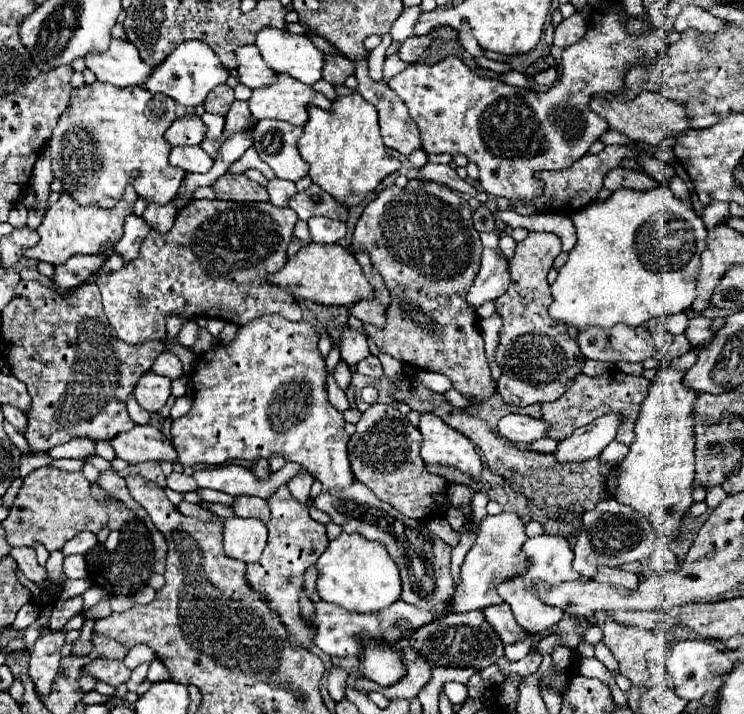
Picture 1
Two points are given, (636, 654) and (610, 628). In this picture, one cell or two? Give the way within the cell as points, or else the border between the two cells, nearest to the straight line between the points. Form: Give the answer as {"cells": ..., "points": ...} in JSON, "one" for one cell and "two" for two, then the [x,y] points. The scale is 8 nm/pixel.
{"cells":"one","points":[[624,638]]}

